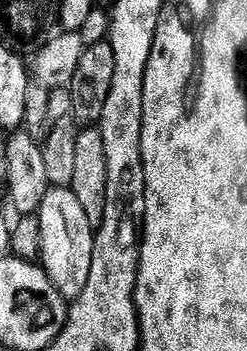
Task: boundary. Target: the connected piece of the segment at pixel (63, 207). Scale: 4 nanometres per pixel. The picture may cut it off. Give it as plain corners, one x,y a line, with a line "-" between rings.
68,187
49,188
46,199
42,199
38,216
42,223
43,268
56,285
56,290
66,299
74,299
82,295
90,279
90,259
94,255
96,238
94,226
90,219
86,219
82,203
78,203
78,199

